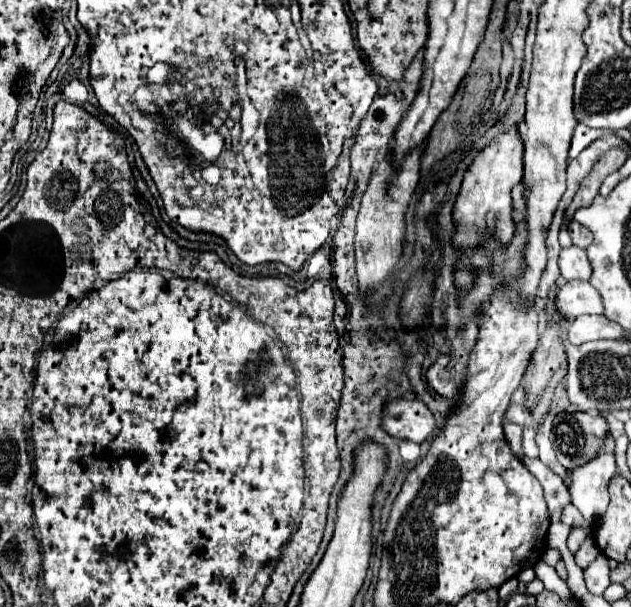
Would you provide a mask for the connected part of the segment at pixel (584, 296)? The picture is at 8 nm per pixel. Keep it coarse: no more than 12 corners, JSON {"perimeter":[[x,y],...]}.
{"perimeter":[[564,281],[556,313],[574,321],[602,313],[602,299],[588,281]]}

